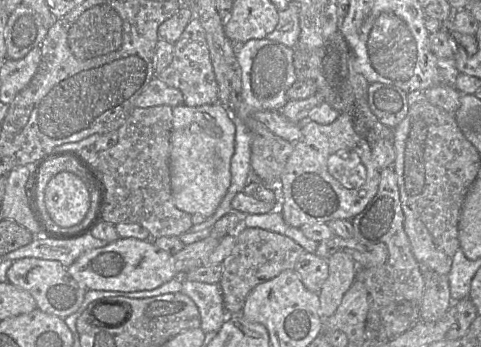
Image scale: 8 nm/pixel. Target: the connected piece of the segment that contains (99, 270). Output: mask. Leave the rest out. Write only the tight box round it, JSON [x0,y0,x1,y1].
[66,238,178,291]

